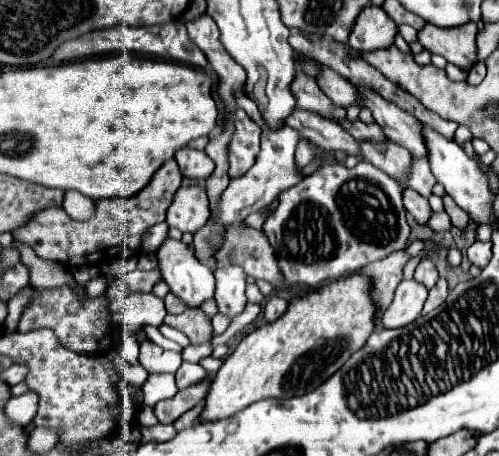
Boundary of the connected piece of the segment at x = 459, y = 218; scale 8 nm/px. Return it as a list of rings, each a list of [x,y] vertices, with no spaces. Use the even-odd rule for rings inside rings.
[[[446,194],[442,200],[444,200],[444,208],[446,208],[446,214],[450,216],[452,224],[454,224],[456,228],[466,228],[466,226],[468,226],[468,214],[466,214],[462,208],[458,208],[448,194]]]

